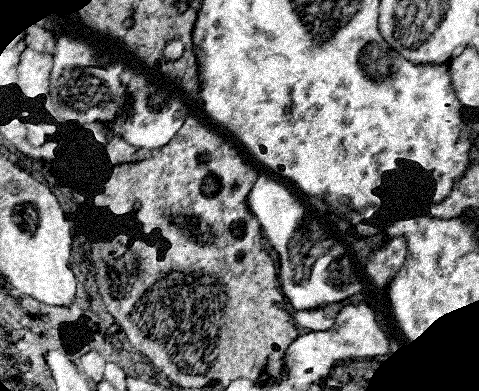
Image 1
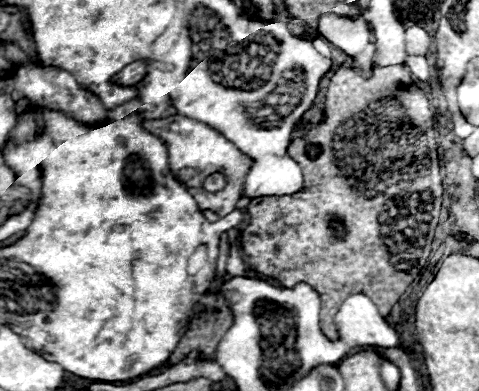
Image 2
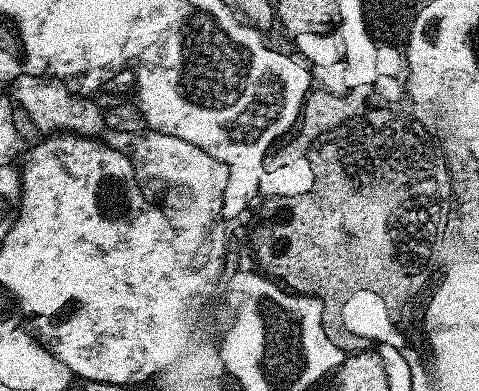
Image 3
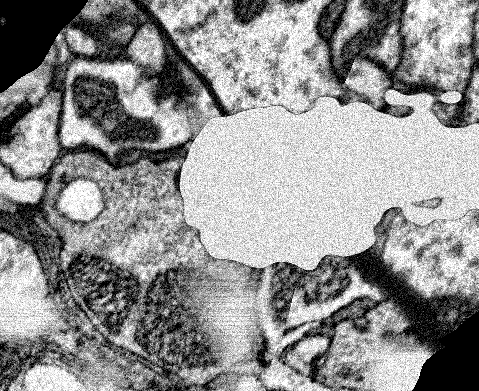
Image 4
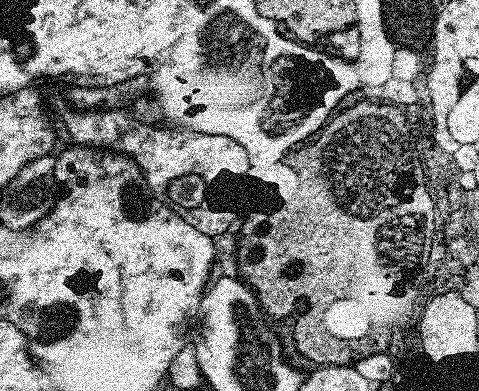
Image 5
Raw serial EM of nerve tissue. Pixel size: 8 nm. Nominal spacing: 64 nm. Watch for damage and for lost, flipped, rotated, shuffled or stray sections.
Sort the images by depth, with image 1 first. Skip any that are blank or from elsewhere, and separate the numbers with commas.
1, 2, 3, 4, 5

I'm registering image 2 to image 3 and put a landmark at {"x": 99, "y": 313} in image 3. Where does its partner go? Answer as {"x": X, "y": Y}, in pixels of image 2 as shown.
{"x": 92, "y": 315}

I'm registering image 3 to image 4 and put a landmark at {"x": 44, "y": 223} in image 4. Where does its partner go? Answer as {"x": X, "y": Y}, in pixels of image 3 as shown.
{"x": 407, "y": 325}

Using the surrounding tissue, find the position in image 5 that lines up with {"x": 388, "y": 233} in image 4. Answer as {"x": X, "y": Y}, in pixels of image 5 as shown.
{"x": 156, "y": 48}

